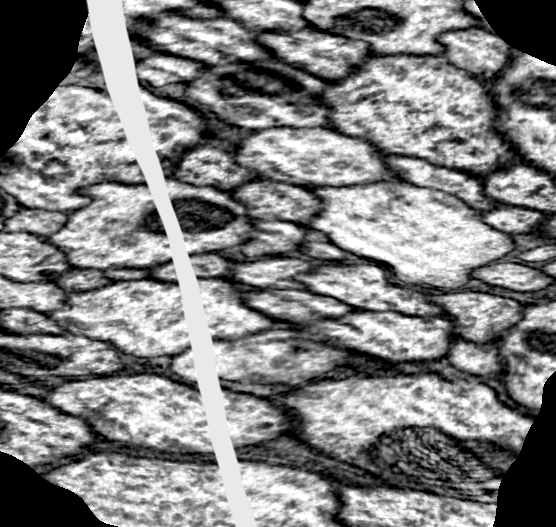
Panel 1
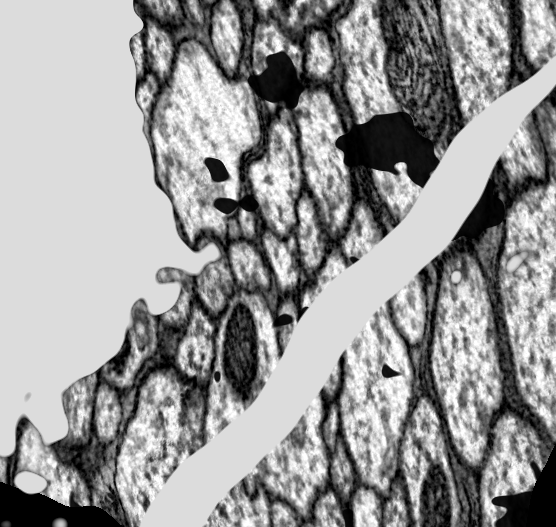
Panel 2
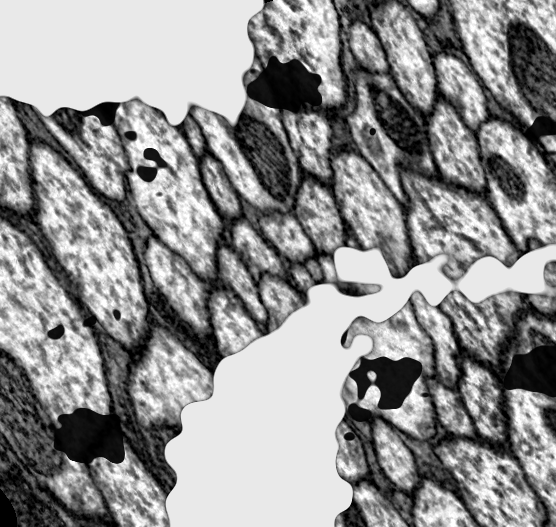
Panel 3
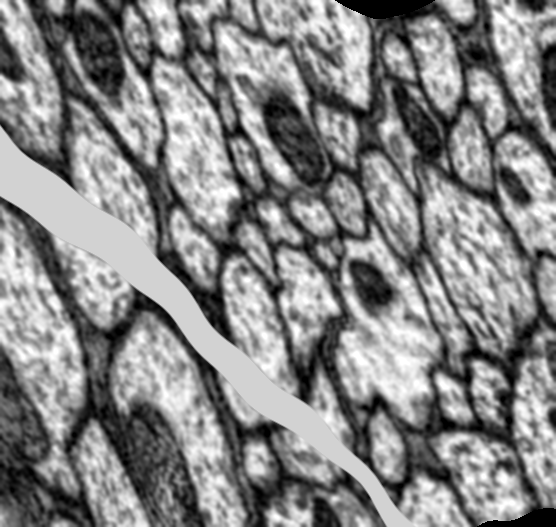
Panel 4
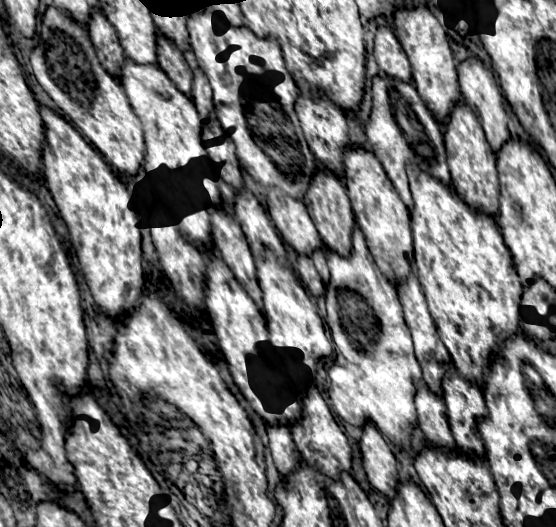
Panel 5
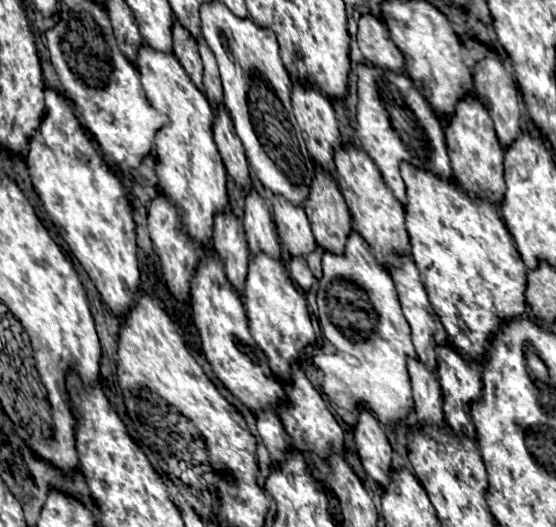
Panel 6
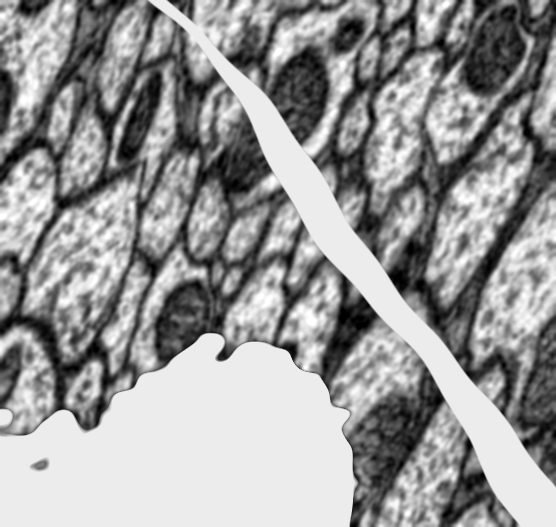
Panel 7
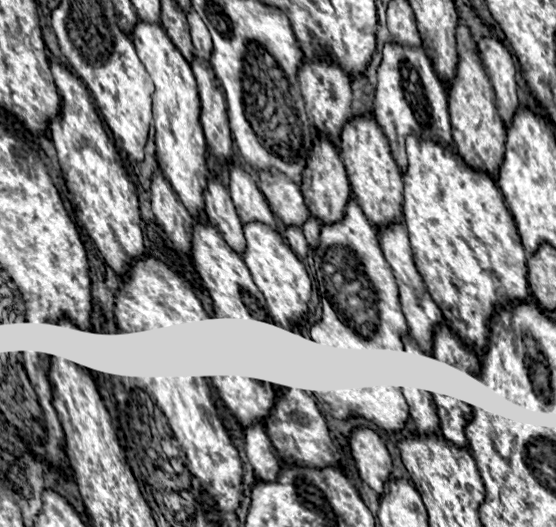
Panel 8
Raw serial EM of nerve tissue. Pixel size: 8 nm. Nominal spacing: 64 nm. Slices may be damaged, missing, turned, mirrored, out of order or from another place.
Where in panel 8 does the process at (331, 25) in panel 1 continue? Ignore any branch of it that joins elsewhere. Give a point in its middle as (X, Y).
(541, 195)

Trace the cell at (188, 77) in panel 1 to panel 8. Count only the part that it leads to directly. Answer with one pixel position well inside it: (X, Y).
(400, 19)

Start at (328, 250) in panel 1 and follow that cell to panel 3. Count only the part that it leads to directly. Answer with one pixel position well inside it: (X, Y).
(305, 282)

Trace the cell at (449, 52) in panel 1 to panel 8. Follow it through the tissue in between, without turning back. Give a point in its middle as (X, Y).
(550, 278)

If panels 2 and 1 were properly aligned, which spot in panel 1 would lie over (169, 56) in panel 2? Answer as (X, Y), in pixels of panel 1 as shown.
(499, 224)

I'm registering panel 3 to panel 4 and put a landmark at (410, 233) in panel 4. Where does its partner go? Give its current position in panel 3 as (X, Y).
(392, 238)

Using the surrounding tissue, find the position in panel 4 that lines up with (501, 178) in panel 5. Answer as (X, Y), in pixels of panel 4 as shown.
(497, 157)

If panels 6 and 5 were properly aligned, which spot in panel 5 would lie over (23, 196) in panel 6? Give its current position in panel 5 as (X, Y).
(44, 206)

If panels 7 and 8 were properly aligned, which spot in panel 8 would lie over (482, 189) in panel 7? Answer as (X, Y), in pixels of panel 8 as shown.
(99, 178)

